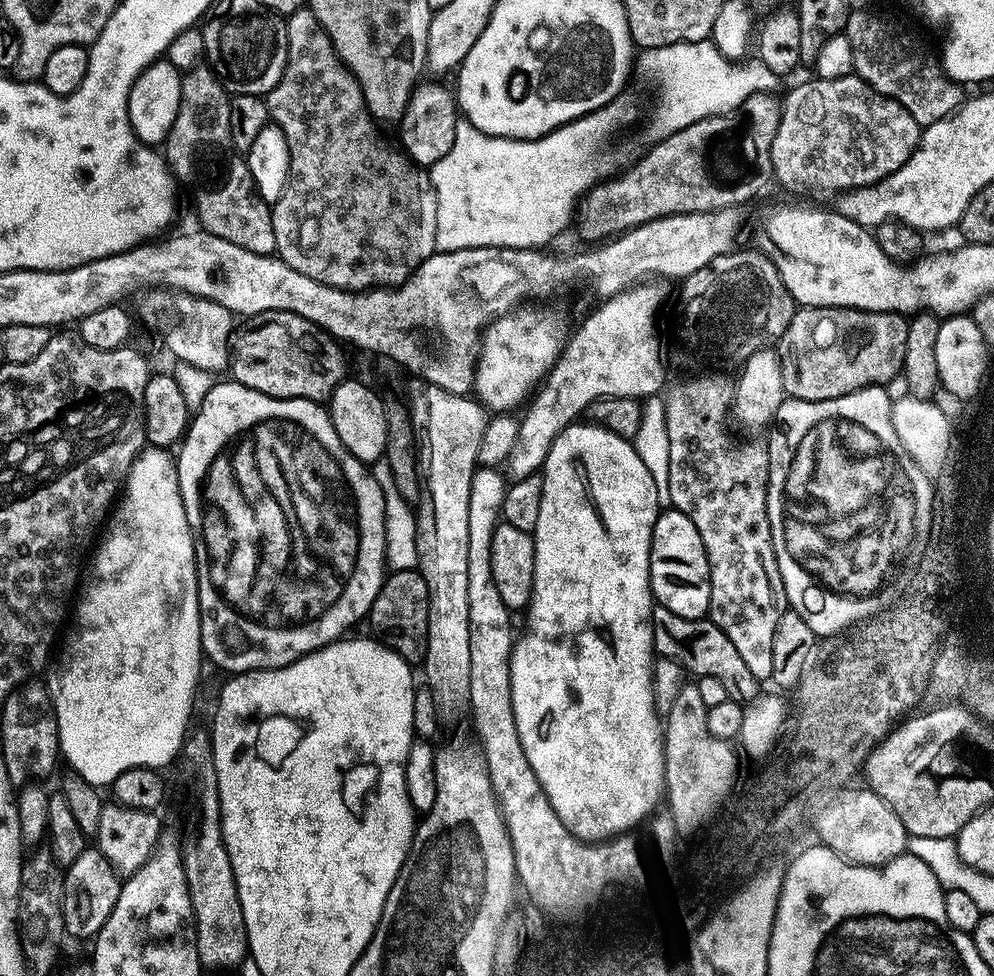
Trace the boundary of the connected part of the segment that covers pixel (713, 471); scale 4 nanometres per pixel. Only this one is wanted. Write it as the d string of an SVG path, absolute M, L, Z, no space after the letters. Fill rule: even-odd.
M706 374L703 376L706 377L702 380L692 380L689 384L682 385L672 397L667 397L666 400L666 426L664 429L670 438L670 474L668 475L670 504L675 511L686 514L686 518L690 518L690 522L694 522L694 526L698 526L698 534L702 537L702 546L706 546L706 558L710 562L710 602L708 603L707 619L712 620L714 626L718 626L718 630L722 630L722 634L726 634L726 638L730 638L730 642L734 642L734 647L738 650L742 662L746 662L750 674L754 674L757 678L768 678L771 677L774 670L772 647L774 646L776 624L780 620L782 611L780 599L784 591L778 562L775 558L774 546L772 545L772 531L770 530L770 518L768 517L768 449L763 443L752 444L746 448L735 448L732 445L732 440L728 437L728 432L724 427L727 426L728 420L730 424L730 409L734 391L733 381L720 374Z

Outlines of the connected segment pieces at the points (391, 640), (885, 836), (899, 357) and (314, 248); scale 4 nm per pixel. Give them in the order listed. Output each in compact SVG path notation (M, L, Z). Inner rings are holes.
M404 569L401 572L393 571L385 575L384 584L378 590L378 598L374 598L366 620L367 623L372 623L371 635L375 639L385 644L390 650L394 650L409 664L419 665L423 661L428 645L428 591L422 574L418 570Z
M861 786L858 789L842 791L826 806L828 812L820 819L820 831L823 832L823 847L834 850L851 864L864 864L870 868L870 862L877 866L889 864L892 854L902 850L902 842L909 842L909 836L902 836L902 824L894 818L894 810L882 806L882 797L871 788Z
M797 307L796 313L790 318L790 326L780 335L774 351L780 357L782 366L782 386L785 397L793 400L805 400L806 402L822 402L830 398L842 398L846 394L856 392L859 388L871 388L873 386L891 385L891 380L901 375L904 371L904 359L906 358L906 334L908 333L908 320L899 312L867 312L857 308L806 308Z
M305 6L291 13L286 20L286 42L288 43L288 65L282 78L269 90L266 97L268 102L268 115L271 123L277 124L286 134L286 146L290 146L290 174L286 186L282 190L282 198L271 205L272 225L274 226L275 255L290 265L298 274L306 274L306 278L314 278L314 282L322 282L326 286L347 288L349 290L367 290L381 286L395 286L401 284L412 275L420 263L430 258L437 251L436 231L438 230L438 202L436 191L432 185L431 175L417 164L413 164L403 151L387 152L380 148L380 138L376 134L377 125L368 112L362 90L353 78L352 72L338 58L332 48L330 38L323 28L316 23L316 15L312 9Z

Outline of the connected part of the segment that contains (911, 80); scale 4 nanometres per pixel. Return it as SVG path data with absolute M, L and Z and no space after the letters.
M906 64L906 68L898 66L898 78L894 80L892 88L888 88L890 97L876 93L866 81L855 74L833 80L811 78L805 84L790 89L788 97L782 100L778 130L774 135L773 149L770 150L775 183L780 183L792 192L824 196L827 192L844 194L849 190L869 188L894 174L894 170L901 168L916 148L916 123L928 127L956 111L964 101L963 87L947 76L926 74L928 80L924 80L922 76L924 74L920 74L918 68L910 68L910 64Z

